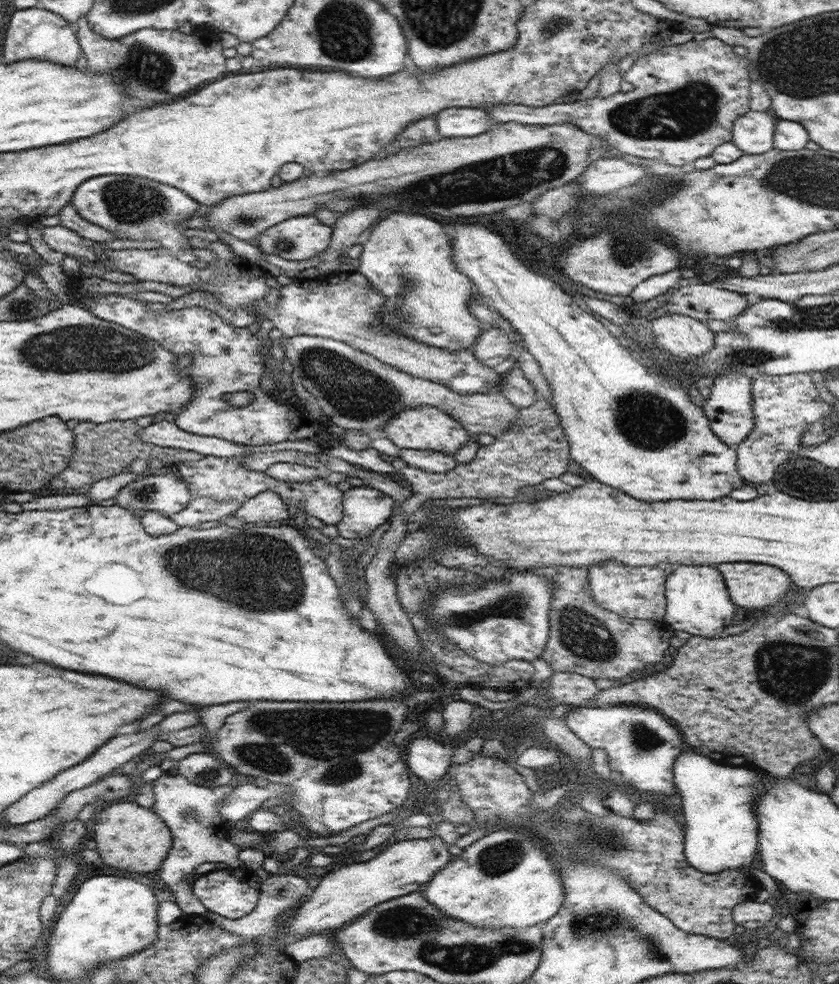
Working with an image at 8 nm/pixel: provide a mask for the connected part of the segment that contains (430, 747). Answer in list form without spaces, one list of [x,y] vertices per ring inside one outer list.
[[[425,732],[404,748],[408,769],[422,778],[428,787],[446,776],[456,749],[452,745],[436,741]]]

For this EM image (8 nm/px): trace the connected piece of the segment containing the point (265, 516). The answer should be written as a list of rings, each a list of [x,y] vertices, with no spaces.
[[[264,490],[240,505],[236,518],[243,523],[268,524],[284,520],[288,517],[289,511],[279,494],[272,490]]]

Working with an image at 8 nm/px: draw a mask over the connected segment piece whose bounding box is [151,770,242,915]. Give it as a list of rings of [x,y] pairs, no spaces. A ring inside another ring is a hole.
[[[180,772],[163,773],[151,784],[154,806],[152,810],[164,818],[164,824],[170,828],[174,842],[168,858],[162,864],[160,878],[166,882],[169,891],[176,897],[176,902],[186,915],[207,914],[206,907],[192,893],[192,886],[197,875],[196,868],[204,862],[226,862],[229,867],[236,869],[242,862],[238,859],[240,848],[230,841],[231,823],[220,816],[219,802],[232,793],[233,783],[218,786],[218,788],[204,788],[184,778]]]

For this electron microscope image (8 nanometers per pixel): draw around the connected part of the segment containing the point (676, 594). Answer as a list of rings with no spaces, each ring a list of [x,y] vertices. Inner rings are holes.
[[[681,565],[666,579],[665,622],[675,632],[684,630],[694,636],[716,638],[720,632],[735,623],[734,612],[738,608],[730,599],[724,577],[718,566]]]

